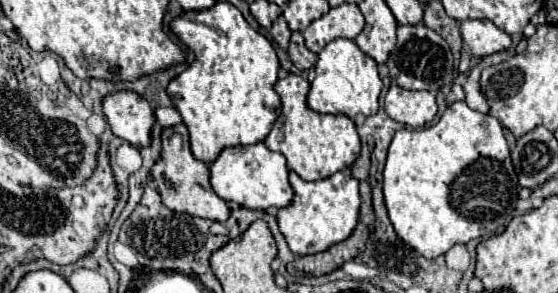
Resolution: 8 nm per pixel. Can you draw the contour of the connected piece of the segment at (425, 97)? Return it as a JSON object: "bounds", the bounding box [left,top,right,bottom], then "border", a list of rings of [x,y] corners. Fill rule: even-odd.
{"bounds":[384,83,436,127],"border":[[[392,83],[384,97],[384,109],[398,123],[424,127],[436,115],[436,99],[430,91],[408,91]]]}

